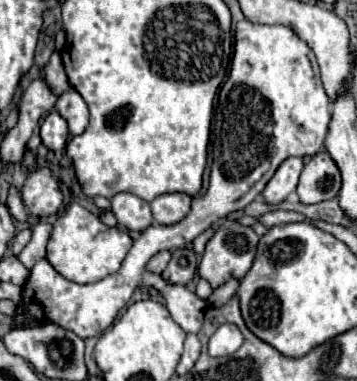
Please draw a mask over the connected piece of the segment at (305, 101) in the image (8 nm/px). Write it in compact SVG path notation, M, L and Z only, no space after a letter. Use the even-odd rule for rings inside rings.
M250 20L236 24L234 58L226 84L220 88L214 140L212 172L208 192L192 200L190 214L172 226L150 226L134 240L122 268L96 284L76 284L60 276L48 260L38 260L30 270L22 292L22 308L34 322L54 322L72 330L80 338L100 336L118 316L118 310L130 300L132 292L146 284L166 298L172 318L186 330L198 332L204 322L206 302L186 286L168 284L164 278L148 278L146 264L160 250L182 248L202 234L210 224L248 206L258 194L248 194L254 186L266 184L278 166L290 156L314 156L324 150L324 138L330 124L332 100L328 98L314 52L288 26L266 26Z

